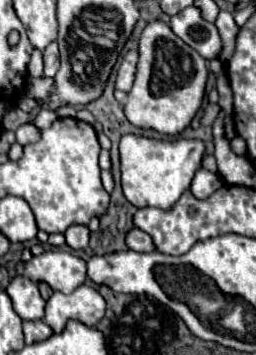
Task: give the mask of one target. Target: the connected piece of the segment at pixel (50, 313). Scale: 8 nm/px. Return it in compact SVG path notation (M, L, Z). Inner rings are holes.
M81 284L75 292L61 294L53 292L47 300L45 308L45 324L53 332L61 332L65 328L65 322L77 320L85 326L95 326L105 314L105 300L103 296L87 284Z

